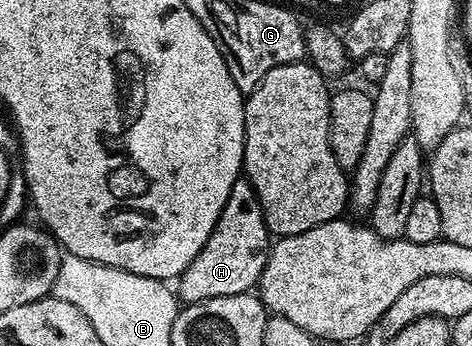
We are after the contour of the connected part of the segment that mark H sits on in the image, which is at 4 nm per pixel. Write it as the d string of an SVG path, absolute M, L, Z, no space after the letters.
M240 179L232 187L232 195L212 231L208 243L200 247L200 255L188 263L188 267L177 278L176 293L183 302L207 301L228 295L240 295L251 292L266 266L266 257L270 254L272 234L266 228L264 211L252 183Z

